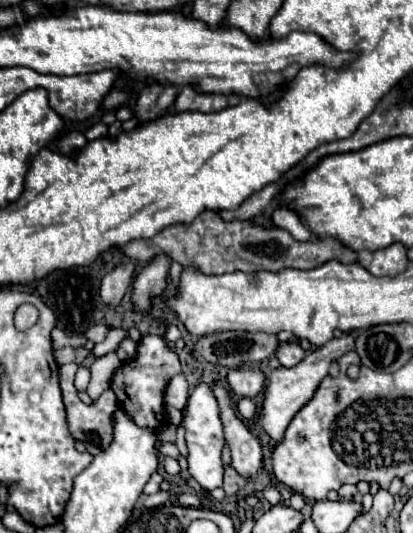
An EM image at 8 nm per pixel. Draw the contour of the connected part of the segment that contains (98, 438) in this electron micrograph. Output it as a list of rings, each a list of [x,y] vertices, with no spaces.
[[[69,363],[61,365],[59,367],[59,379],[61,379],[61,391],[63,391],[63,403],[65,403],[65,409],[67,409],[67,423],[69,423],[69,431],[75,439],[83,441],[87,451],[91,455],[99,455],[105,447],[109,447],[109,443],[113,441],[113,427],[111,427],[111,415],[113,411],[117,409],[117,399],[115,399],[115,393],[111,389],[107,389],[99,399],[97,403],[93,405],[85,405],[79,397],[77,397],[77,389],[74,386],[74,379],[78,369],[76,363]]]

